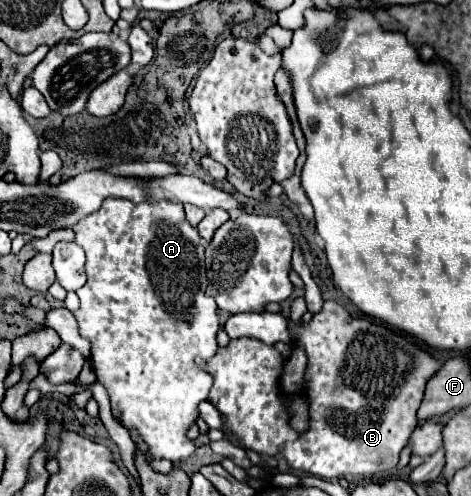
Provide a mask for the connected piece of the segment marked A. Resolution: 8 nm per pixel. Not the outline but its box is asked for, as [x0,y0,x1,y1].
[72,197,218,461]

